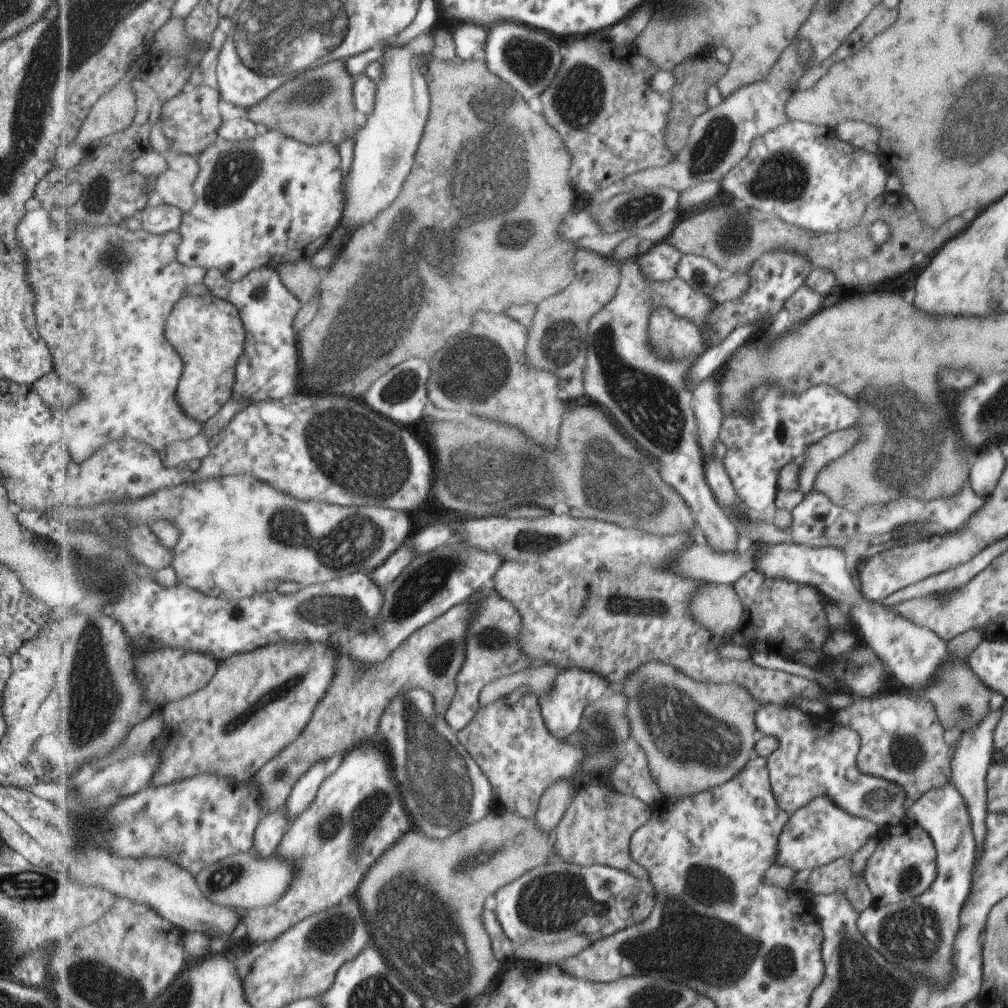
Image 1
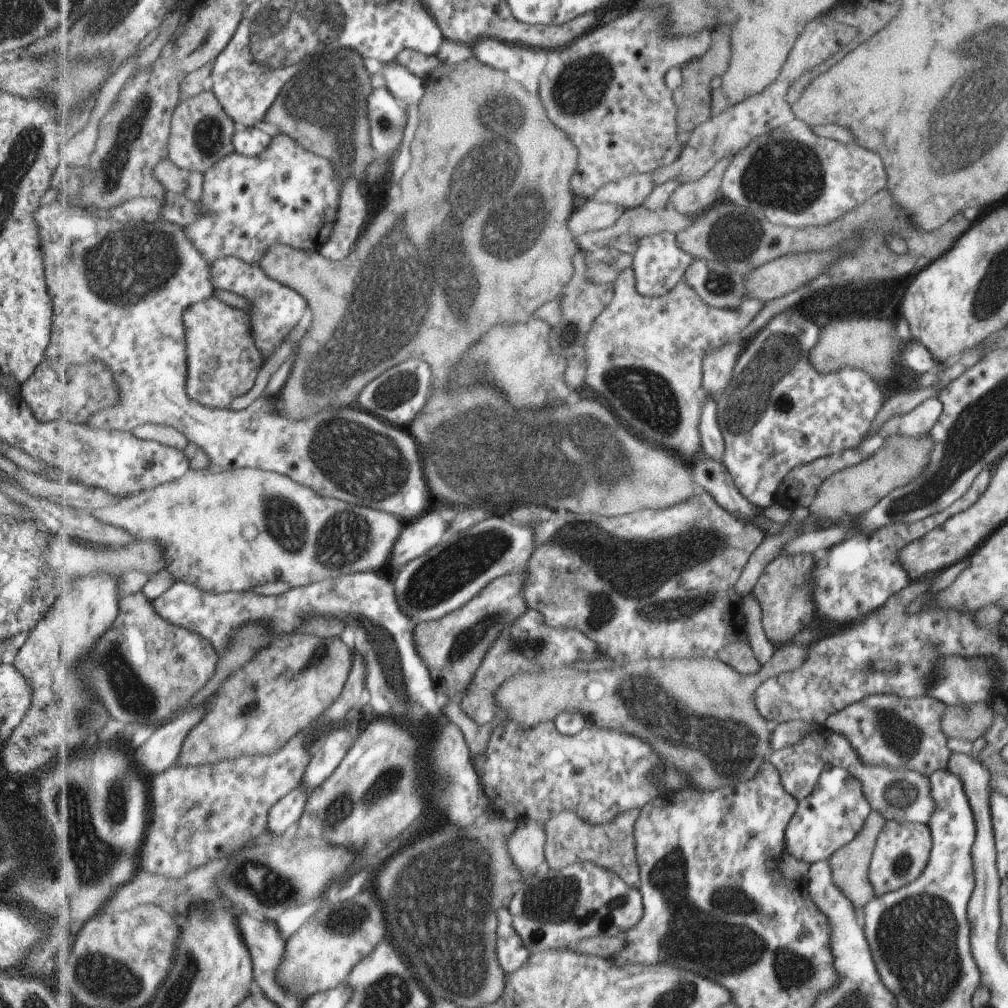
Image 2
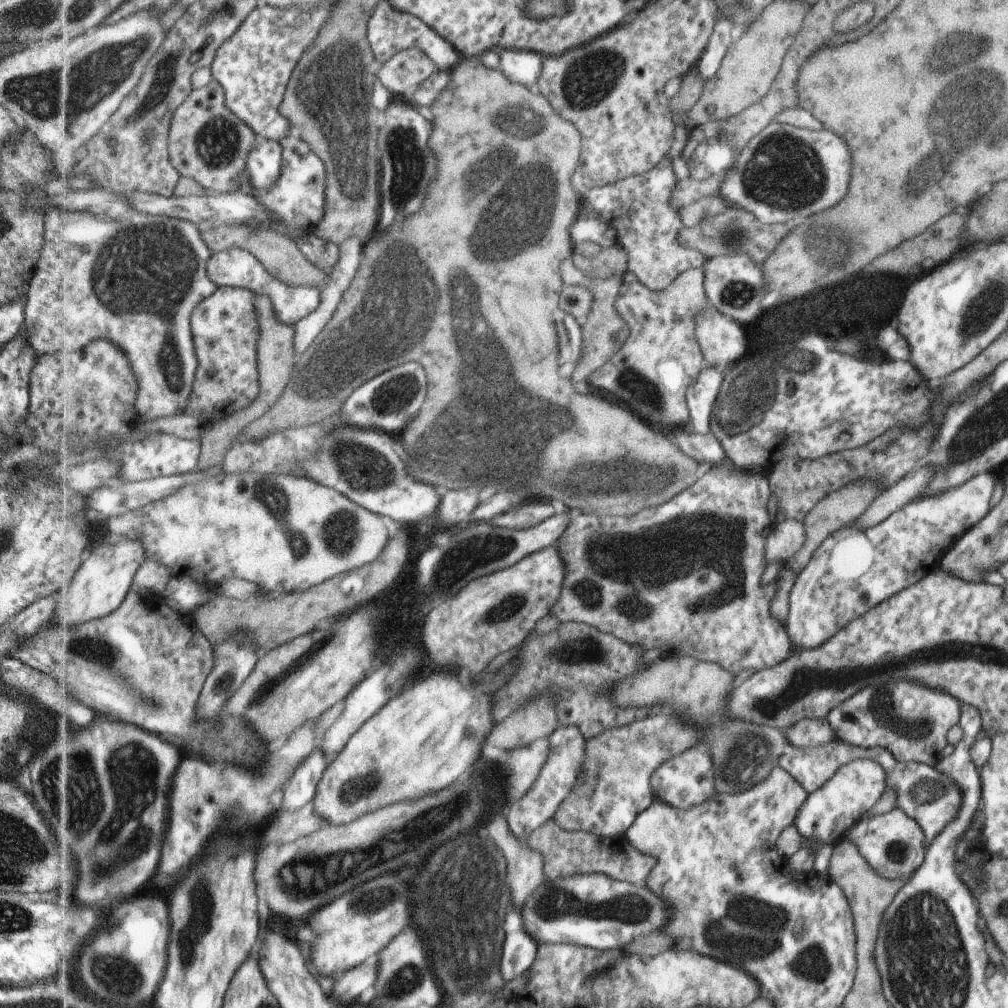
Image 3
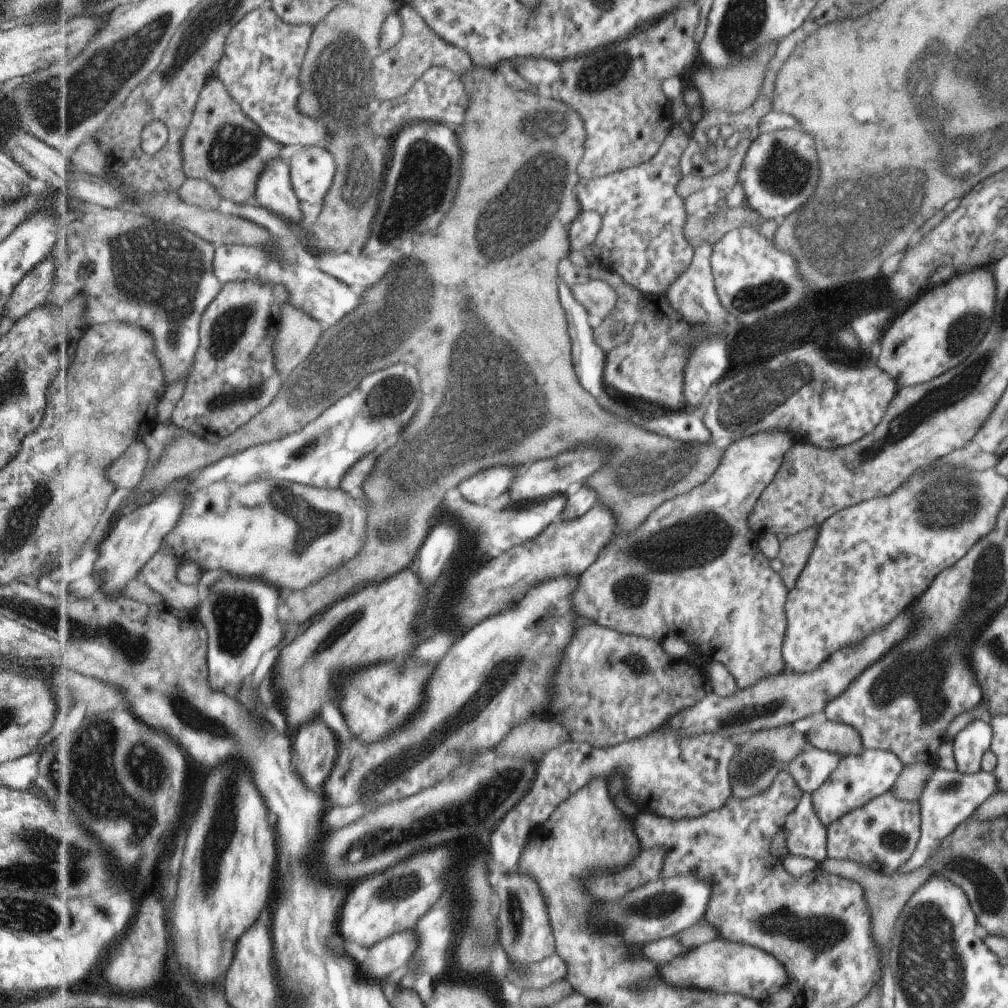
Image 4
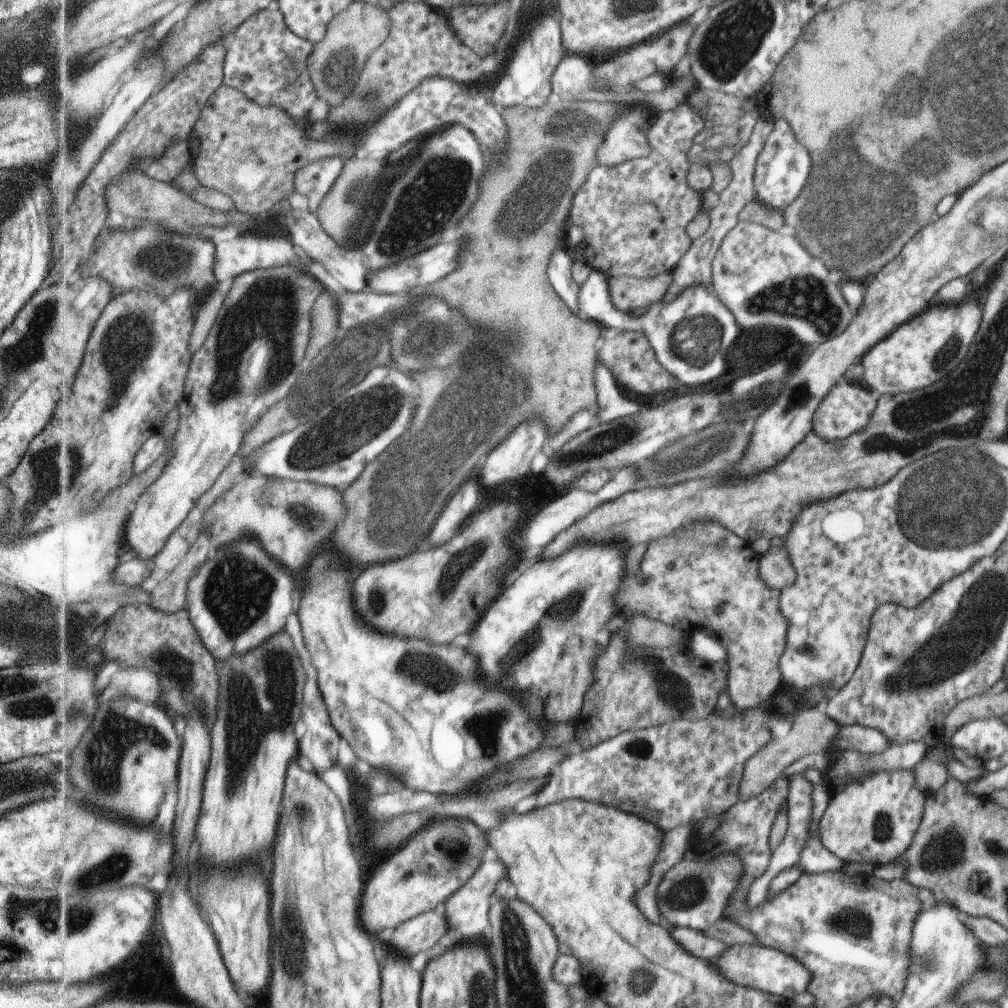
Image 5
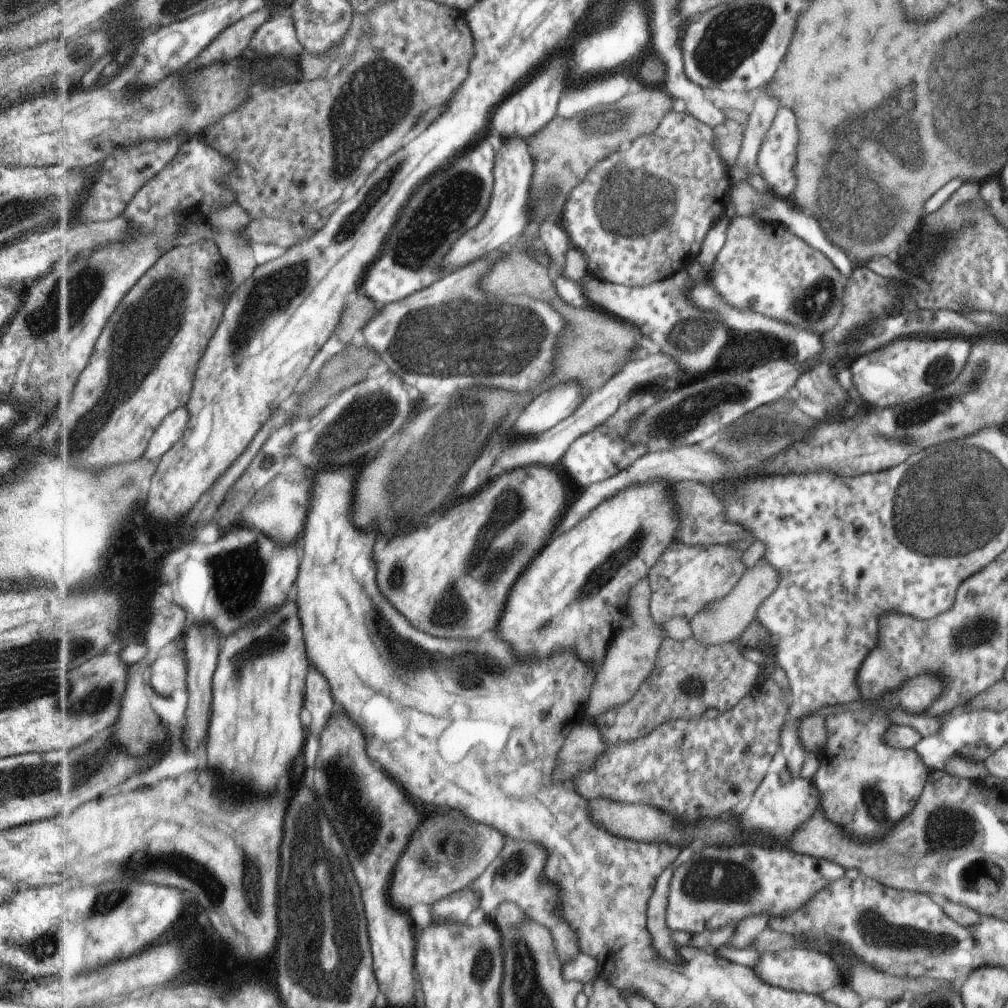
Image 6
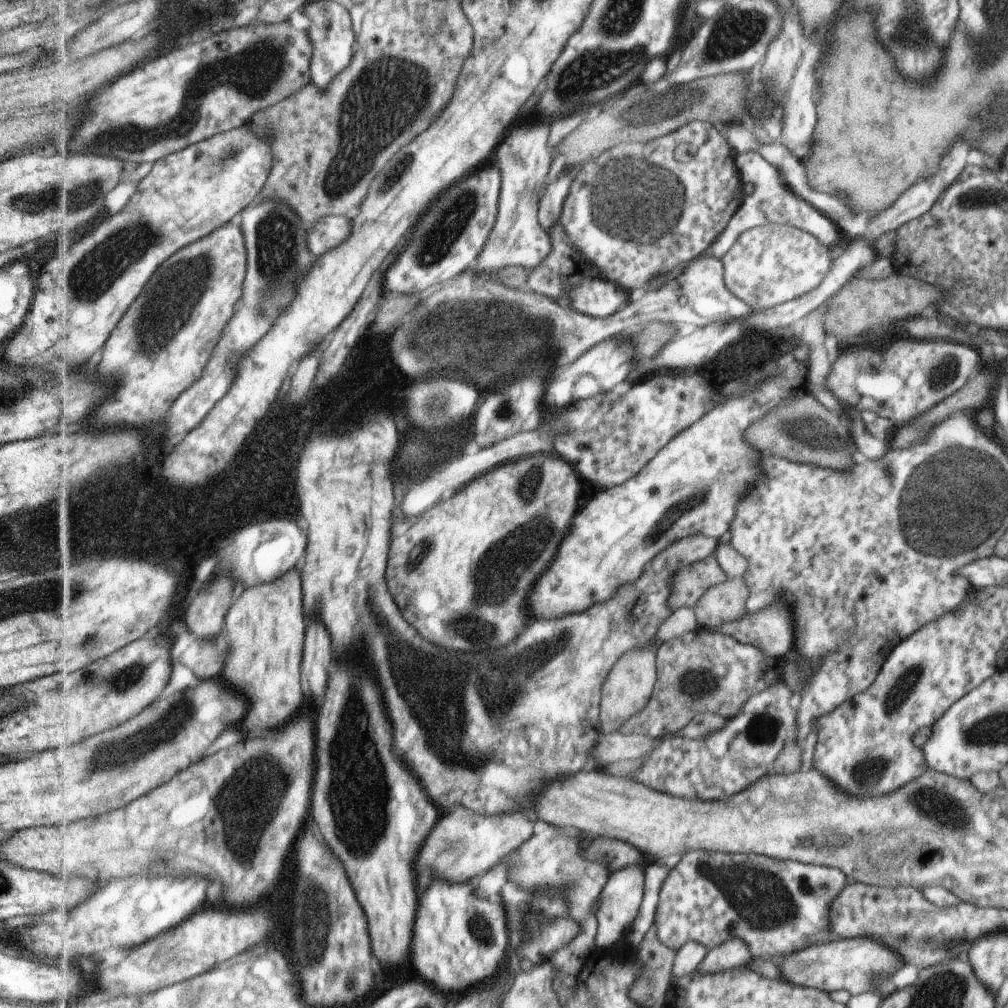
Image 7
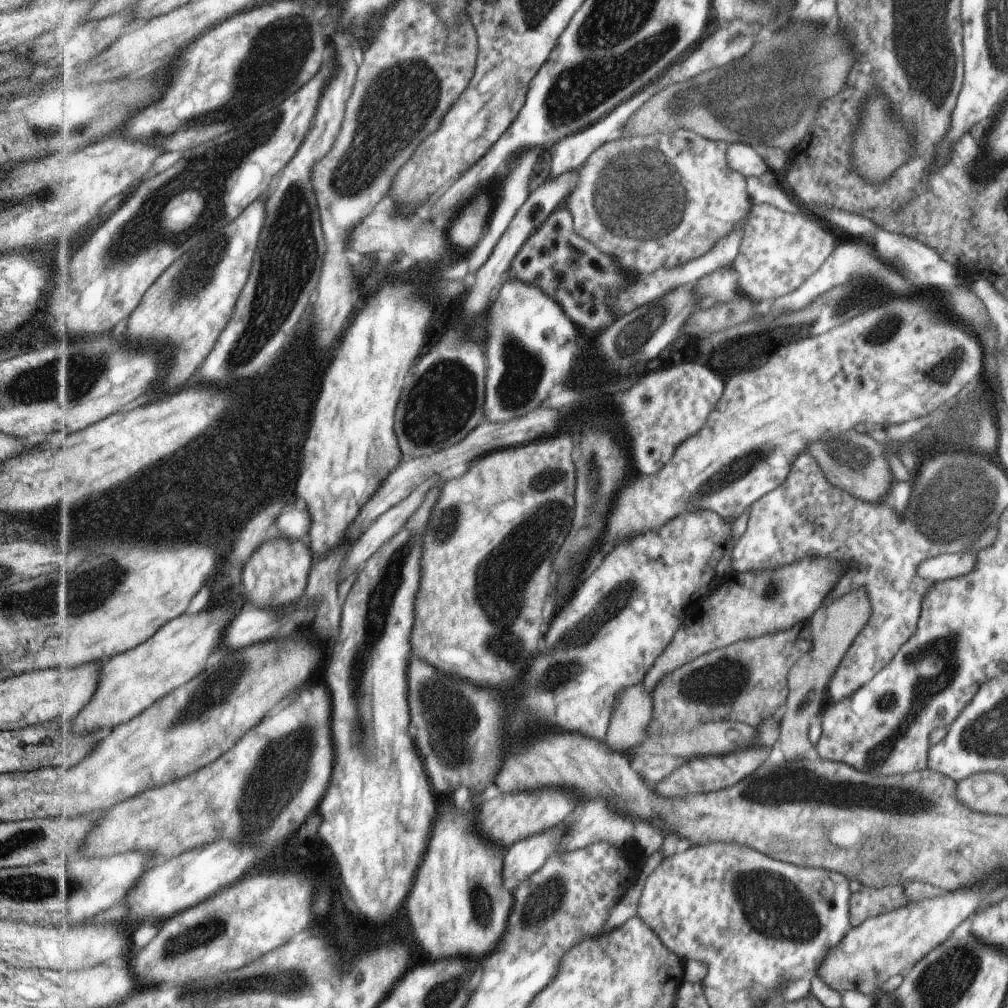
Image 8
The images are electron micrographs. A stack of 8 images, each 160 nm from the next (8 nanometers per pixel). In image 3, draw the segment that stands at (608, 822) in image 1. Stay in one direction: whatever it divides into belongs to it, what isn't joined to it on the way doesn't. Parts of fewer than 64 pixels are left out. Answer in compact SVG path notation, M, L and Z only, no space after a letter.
M553 819L542 824L533 834L530 834L527 842L531 849L540 850L543 853L546 862L544 876L551 882L557 880L559 876L600 872L611 875L618 881L641 885L645 884L649 873L657 864L654 856L637 850L630 843L627 834L617 835L610 839L600 838L596 834L585 831L566 831Z

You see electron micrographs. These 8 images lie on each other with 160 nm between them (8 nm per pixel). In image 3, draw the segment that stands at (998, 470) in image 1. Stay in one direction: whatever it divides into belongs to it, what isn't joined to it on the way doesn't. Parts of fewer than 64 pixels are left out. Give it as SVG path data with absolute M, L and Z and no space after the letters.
M975 475L959 487L936 497L914 498L875 526L857 531L845 526L827 535L797 574L788 592L784 630L801 651L818 647L869 608L910 587L933 569L940 568L951 542L967 532L989 510L996 475Z

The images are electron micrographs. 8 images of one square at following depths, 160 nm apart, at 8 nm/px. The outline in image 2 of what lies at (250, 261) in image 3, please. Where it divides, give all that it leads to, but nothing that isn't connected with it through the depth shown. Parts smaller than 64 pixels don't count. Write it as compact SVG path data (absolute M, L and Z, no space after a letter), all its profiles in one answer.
M225 256L217 259L211 266L212 281L216 290L229 291L250 300L250 323L257 348L263 357L273 356L283 344L283 340L288 338L308 312L307 300L297 294L296 290L267 276L259 263L246 263L237 257Z

